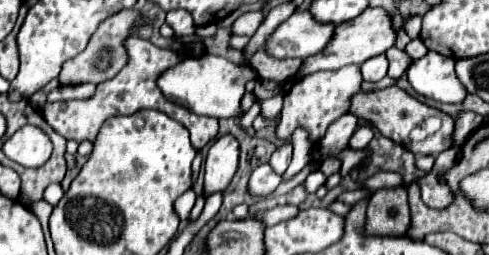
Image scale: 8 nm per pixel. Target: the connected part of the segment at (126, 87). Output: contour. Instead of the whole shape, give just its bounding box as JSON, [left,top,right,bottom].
[41,36,219,150]

